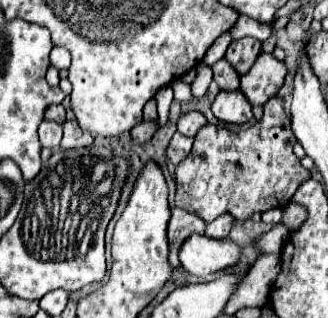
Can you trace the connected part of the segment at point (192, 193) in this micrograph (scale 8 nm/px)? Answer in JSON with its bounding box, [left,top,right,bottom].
[175,97,311,223]

